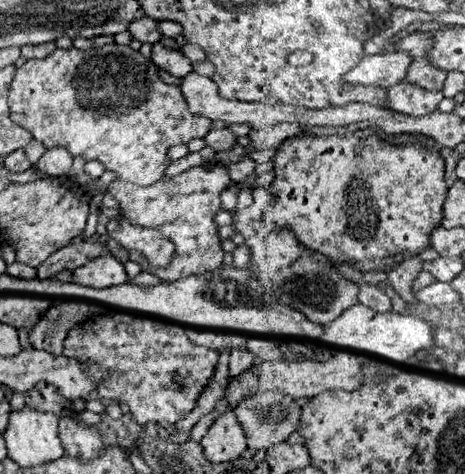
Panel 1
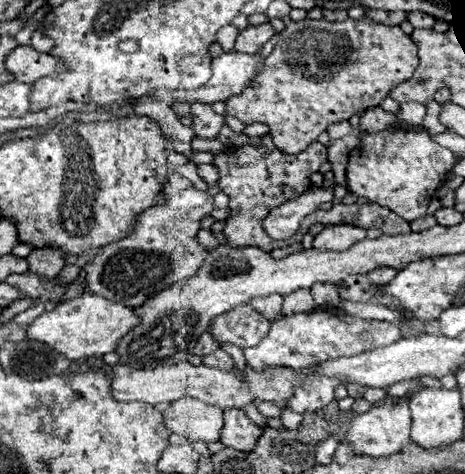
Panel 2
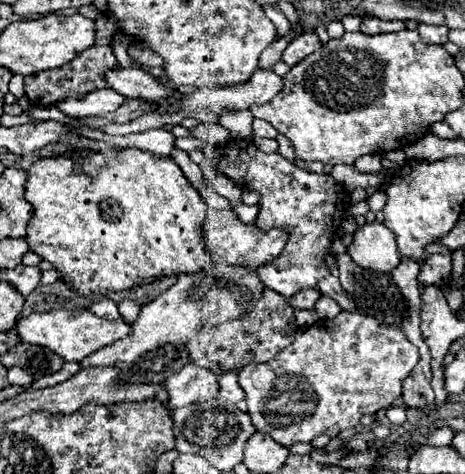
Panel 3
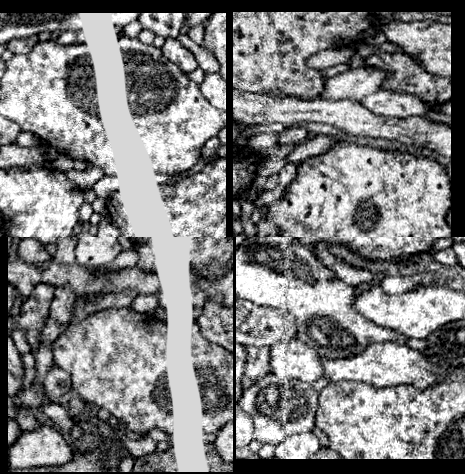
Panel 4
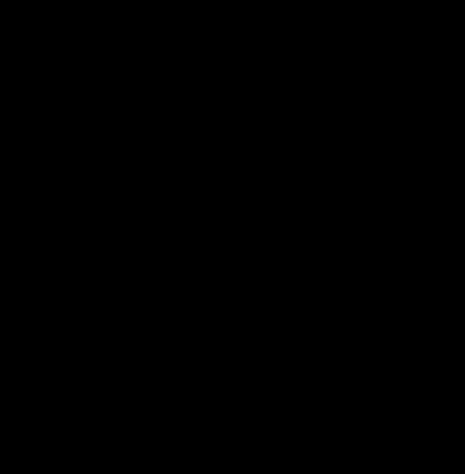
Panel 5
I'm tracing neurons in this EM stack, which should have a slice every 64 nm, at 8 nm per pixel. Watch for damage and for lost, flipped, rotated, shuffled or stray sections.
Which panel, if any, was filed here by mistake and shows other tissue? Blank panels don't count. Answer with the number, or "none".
none

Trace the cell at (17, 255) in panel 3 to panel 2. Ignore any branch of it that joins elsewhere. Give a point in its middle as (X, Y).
(3, 239)

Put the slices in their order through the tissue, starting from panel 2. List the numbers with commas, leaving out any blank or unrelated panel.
2, 1, 4, 3

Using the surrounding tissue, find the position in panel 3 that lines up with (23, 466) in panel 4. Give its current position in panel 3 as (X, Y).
(456, 473)

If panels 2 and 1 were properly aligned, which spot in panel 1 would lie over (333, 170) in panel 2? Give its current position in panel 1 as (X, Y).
(103, 206)

